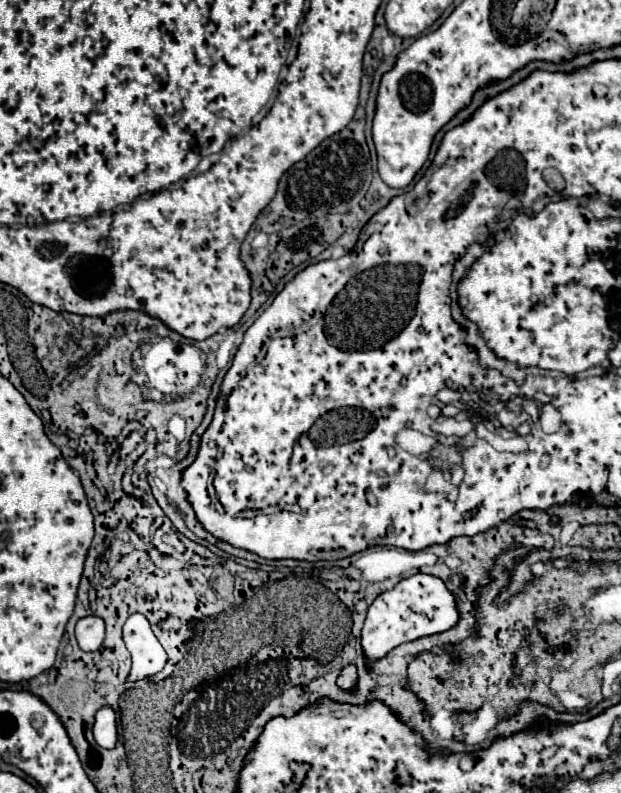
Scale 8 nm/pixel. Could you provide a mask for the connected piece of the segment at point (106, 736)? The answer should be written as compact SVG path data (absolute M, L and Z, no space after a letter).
M104 706L95 714L95 724L93 724L93 736L95 742L101 748L115 748L117 744L117 716L115 710L108 706Z

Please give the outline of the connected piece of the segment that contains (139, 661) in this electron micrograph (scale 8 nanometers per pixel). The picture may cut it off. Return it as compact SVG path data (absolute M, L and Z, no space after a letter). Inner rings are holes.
M133 614L127 618L123 628L123 640L133 658L131 672L127 676L129 682L147 680L161 672L167 664L167 654L155 638L149 620L143 614Z

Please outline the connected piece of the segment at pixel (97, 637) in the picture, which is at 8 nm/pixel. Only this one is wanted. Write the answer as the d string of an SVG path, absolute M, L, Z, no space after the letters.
M85 616L77 622L77 626L87 626L83 636L79 636L79 644L85 652L94 652L101 648L105 638L105 622L99 616Z

